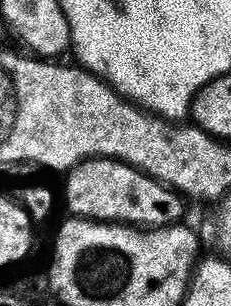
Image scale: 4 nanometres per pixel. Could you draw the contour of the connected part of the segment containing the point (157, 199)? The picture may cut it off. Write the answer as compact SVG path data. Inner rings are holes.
M89 159L85 163L81 163L72 171L68 172L67 178L69 179L65 183L65 203L69 206L68 214L78 219L91 219L99 223L115 223L118 225L128 225L138 229L156 229L159 227L172 227L180 224L181 219L185 215L185 202L182 196L178 192L174 191L172 187L167 187L165 184L159 182L157 179L151 178L149 175L144 175L141 171L136 171L134 167L129 167L126 163L117 163L114 159Z

